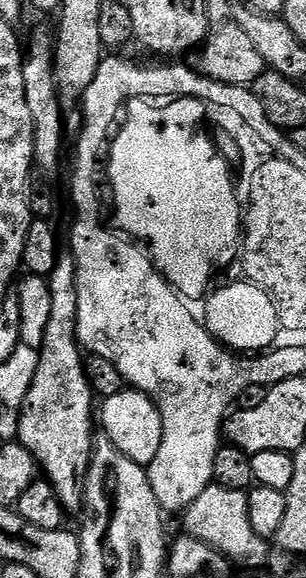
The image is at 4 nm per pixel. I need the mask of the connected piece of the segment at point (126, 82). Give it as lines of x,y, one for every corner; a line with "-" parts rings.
108,55
101,62
97,70
97,76
93,82
89,82
89,88
83,92
81,109
83,108
83,124
78,129
78,133
83,136
83,156
95,156
99,152
96,145
100,137
101,128
105,127
112,116
115,116
115,110
119,108
120,101
123,97
136,96
139,93
171,93
171,96
207,96
207,100
215,100
215,104
231,104
235,100
235,108
251,120
250,131
258,136
263,132
263,120
266,116
265,110
255,112
255,101
258,100
257,94
250,87
242,88
241,86
229,86
225,82
213,82
213,78
200,76
194,67
179,62
159,62
163,64
134,64
131,60
122,60
122,55

